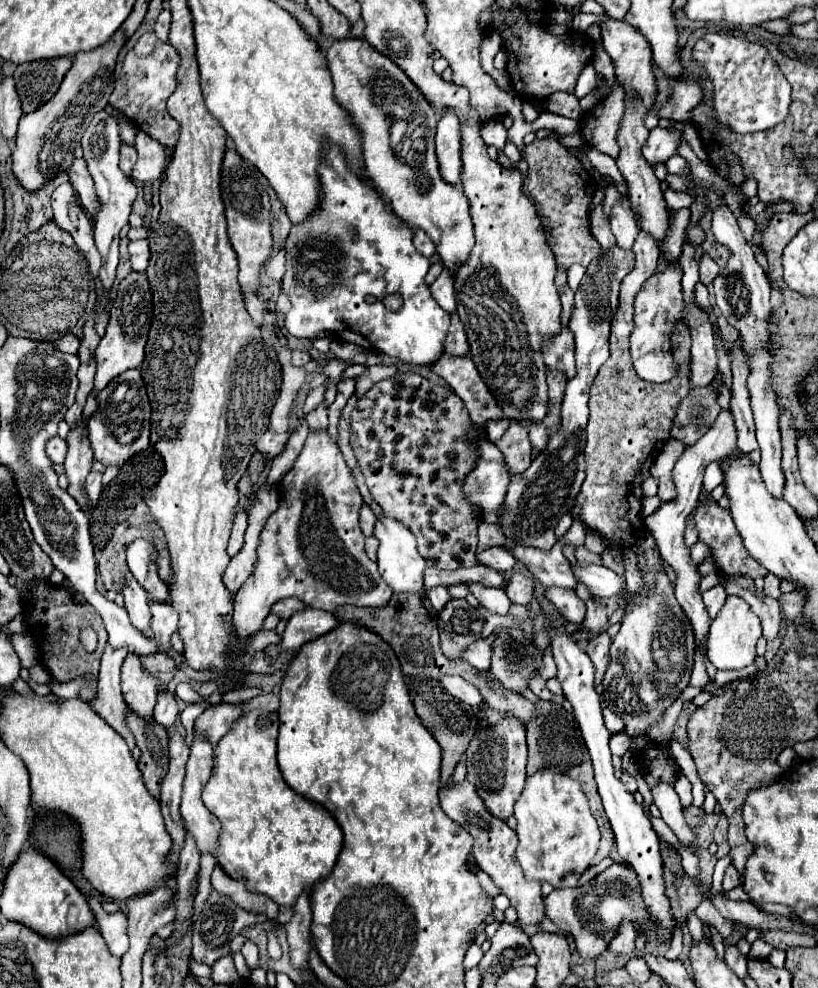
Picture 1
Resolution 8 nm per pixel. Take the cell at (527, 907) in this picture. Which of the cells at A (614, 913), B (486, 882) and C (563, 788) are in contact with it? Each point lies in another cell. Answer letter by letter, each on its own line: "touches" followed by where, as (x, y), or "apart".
A: touches (544, 905)
B: touches (490, 877)
C: touches (519, 864)

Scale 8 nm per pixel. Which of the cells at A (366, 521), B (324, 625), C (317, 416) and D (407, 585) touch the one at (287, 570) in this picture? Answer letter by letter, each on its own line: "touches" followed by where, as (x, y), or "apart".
A: touches (358, 519)
B: touches (321, 609)
C: touches (318, 430)
D: touches (382, 578)

